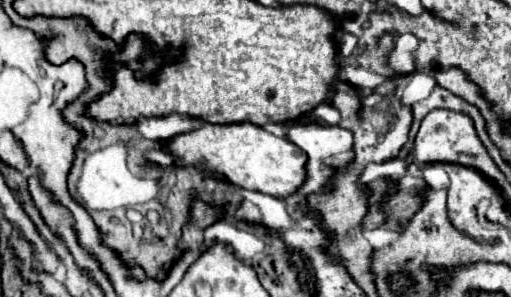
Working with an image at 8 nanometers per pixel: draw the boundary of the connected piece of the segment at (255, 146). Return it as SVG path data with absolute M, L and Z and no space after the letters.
M250 122L204 124L192 132L176 134L174 138L162 142L162 146L172 158L182 160L184 166L212 168L214 174L222 176L234 186L260 190L274 198L284 198L292 194L306 178L302 172L302 164L306 162L302 150L296 144L290 144L286 138L278 138Z

